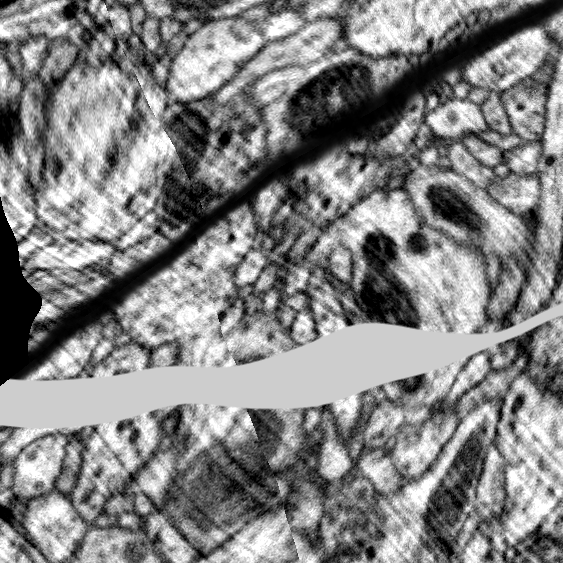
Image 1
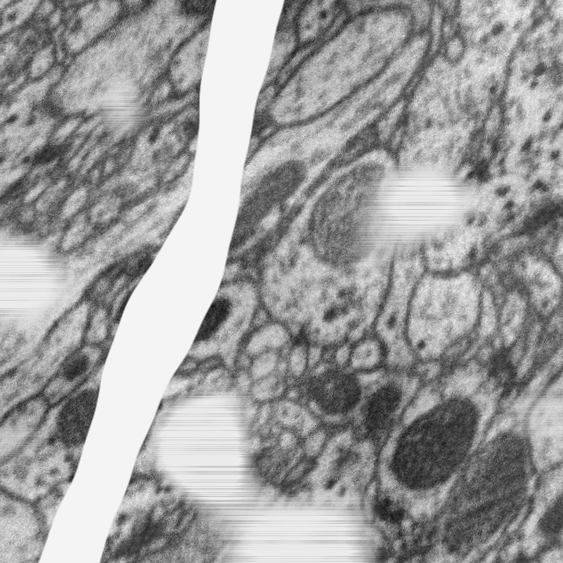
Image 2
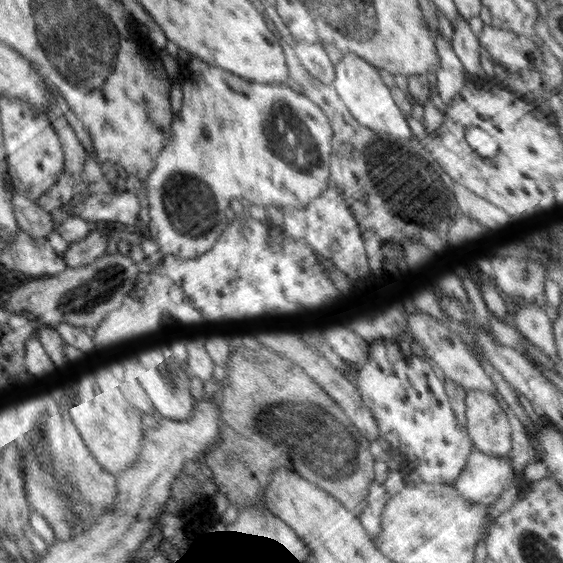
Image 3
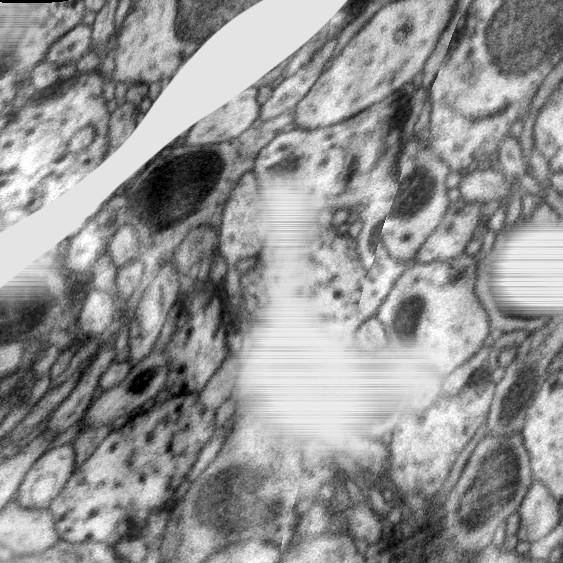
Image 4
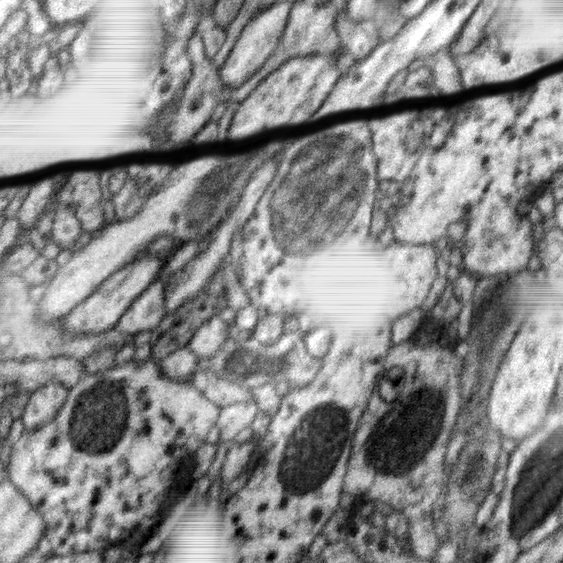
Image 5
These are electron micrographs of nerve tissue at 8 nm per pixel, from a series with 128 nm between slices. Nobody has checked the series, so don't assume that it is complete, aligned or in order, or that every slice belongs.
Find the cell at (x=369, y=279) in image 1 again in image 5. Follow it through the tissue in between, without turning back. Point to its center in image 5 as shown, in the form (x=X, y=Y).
(x=406, y=275)

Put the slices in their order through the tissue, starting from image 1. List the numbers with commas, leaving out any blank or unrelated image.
1, 3, 4, 2, 5

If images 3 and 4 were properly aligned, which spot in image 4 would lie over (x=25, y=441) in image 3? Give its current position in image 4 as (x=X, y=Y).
(x=514, y=460)

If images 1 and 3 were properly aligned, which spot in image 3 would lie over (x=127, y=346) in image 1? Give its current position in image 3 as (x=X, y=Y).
(x=404, y=352)

